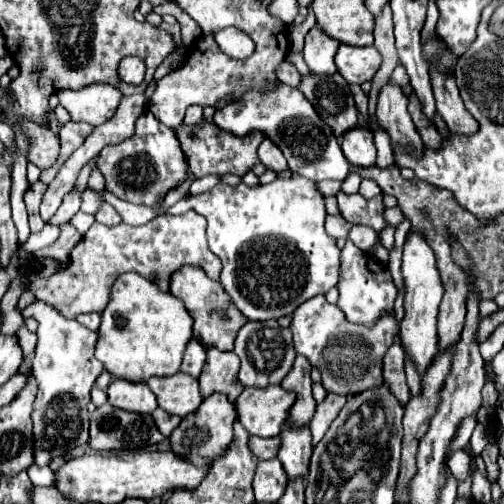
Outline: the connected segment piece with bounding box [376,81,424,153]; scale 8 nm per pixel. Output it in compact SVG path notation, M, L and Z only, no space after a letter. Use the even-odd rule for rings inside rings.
M390 81L384 83L382 89L378 91L378 103L376 103L376 117L380 125L388 131L394 143L408 145L412 153L420 153L424 149L424 143L406 107L408 107L408 97L404 95L402 87Z

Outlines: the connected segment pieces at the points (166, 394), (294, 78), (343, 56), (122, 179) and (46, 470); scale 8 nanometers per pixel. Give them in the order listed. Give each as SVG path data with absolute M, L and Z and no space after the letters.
M176 373L172 377L152 377L148 387L154 391L158 405L178 417L186 417L200 407L204 399L198 387L198 379L190 377L188 373Z
M284 61L284 63L280 65L280 69L276 69L276 77L278 77L280 81L292 85L292 87L296 87L296 85L300 83L300 79L302 79L300 73L296 71L296 67L294 67L290 61Z
M340 45L336 53L336 67L338 73L350 83L350 85L362 85L366 81L372 81L376 71L380 69L382 57L376 47L352 47L352 45Z
M144 113L136 119L134 135L128 137L128 141L106 145L100 151L96 165L104 173L106 189L110 193L138 205L154 205L160 197L164 197L188 177L188 165L182 159L176 131L152 117L152 113Z
M28 467L26 473L30 475L30 481L32 485L44 485L44 487L50 487L54 485L54 471L50 467Z

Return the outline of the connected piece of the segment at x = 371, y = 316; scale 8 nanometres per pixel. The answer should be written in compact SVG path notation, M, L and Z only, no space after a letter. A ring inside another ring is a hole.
M346 241L342 249L342 265L340 265L340 281L338 281L338 309L346 315L350 323L358 325L376 325L376 321L394 311L394 299L396 299L396 285L392 281L390 271L386 265L380 265L376 259L372 259L368 253L360 251L352 241Z

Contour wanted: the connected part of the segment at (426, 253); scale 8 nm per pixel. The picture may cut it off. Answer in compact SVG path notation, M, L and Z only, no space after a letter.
M410 231L406 235L402 273L404 273L404 281L406 281L406 301L404 301L406 315L402 319L400 337L402 337L404 349L412 355L412 361L416 363L418 373L424 373L424 369L428 369L428 365L434 361L434 355L438 349L436 315L438 315L438 305L444 295L440 273L436 269L436 259L434 259L434 253L432 253L432 247L428 245L428 241L424 241L424 233Z

